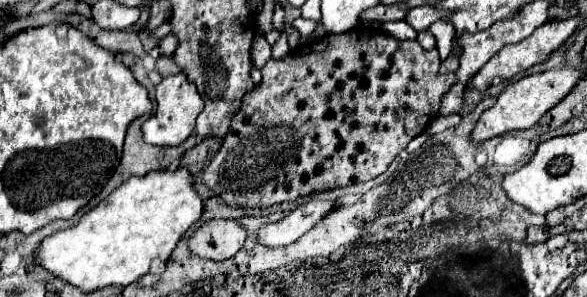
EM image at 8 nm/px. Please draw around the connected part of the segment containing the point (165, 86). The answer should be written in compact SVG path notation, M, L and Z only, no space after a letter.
M184 73L166 77L156 85L156 103L158 103L156 111L142 125L142 139L148 145L160 145L160 147L164 147L164 145L172 147L172 145L184 143L192 135L192 131L196 127L196 117L200 115L200 111L204 107L202 97L196 91L196 85L190 83Z

